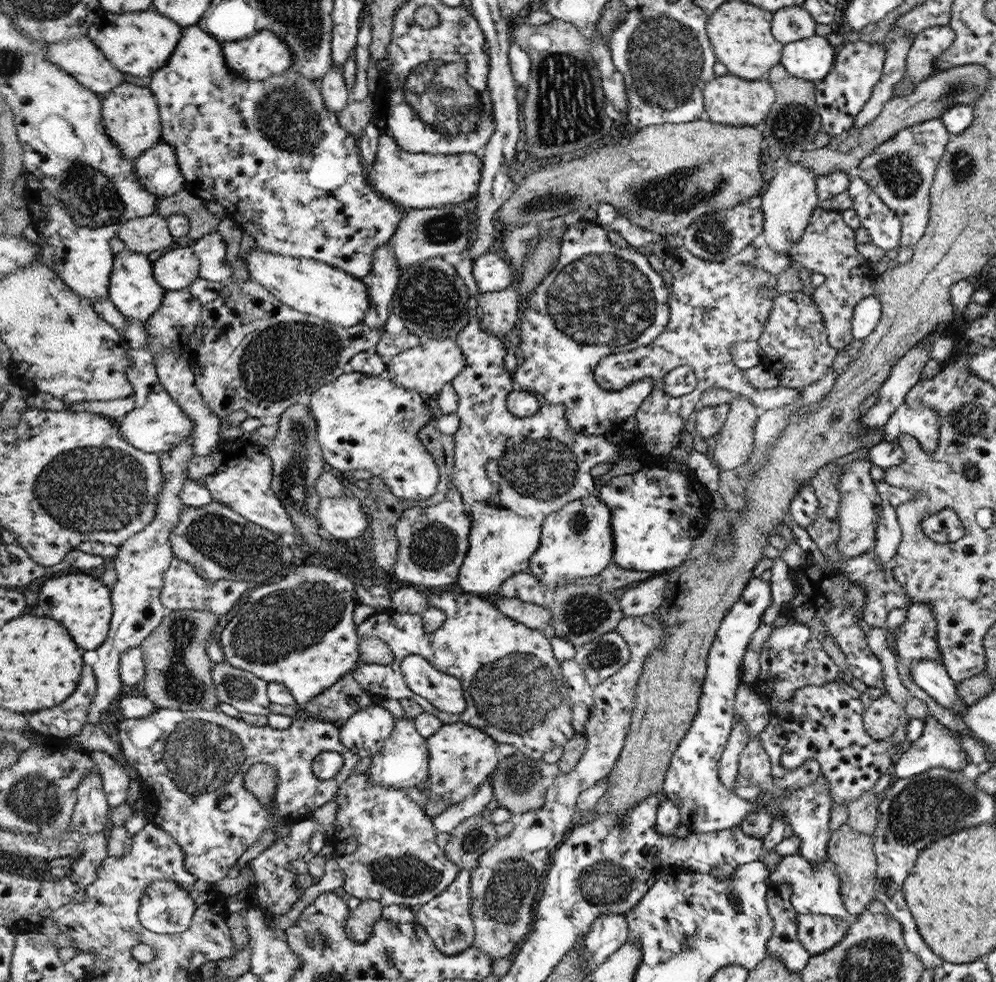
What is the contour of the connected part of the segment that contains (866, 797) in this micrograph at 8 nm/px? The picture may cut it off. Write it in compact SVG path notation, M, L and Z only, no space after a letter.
M867 790L847 807L847 823L856 832L872 834L877 825L879 800L874 791Z

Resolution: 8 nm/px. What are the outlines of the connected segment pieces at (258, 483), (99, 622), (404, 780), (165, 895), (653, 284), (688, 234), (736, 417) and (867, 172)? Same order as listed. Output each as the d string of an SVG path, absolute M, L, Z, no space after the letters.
M244 437L222 439L208 456L196 455L191 462L191 478L208 487L213 501L222 501L240 516L275 533L279 538L284 533L296 534L298 528L288 517L278 494L271 488L274 464L266 446L248 441Z
M81 573L49 579L41 588L40 605L46 612L45 616L64 624L87 651L98 650L111 636L115 619L113 589L106 586L100 577Z
M403 715L387 739L385 746L371 758L368 777L369 782L391 786L392 788L418 787L428 780L429 750L427 739L422 737L414 727L414 719Z
M155 880L148 888L140 916L149 929L160 934L190 930L199 906L193 894L173 880Z
M580 220L576 224L567 226L563 238L561 240L561 247L559 258L557 260L555 269L548 275L541 283L530 293L530 297L525 300L524 318L521 320L521 328L517 333L518 354L520 357L520 364L514 370L516 382L520 384L522 390L528 391L537 395L543 404L564 404L567 408L567 420L572 429L577 433L584 433L585 435L605 435L606 433L617 429L619 433L622 432L623 422L639 410L639 406L644 402L644 399L651 394L653 387L652 379L642 379L641 381L632 383L620 390L608 391L600 386L595 380L595 368L599 366L601 360L606 356L618 354L624 351L632 351L635 348L646 346L652 343L663 334L664 326L668 324L668 286L664 284L662 276L658 271L654 272L652 266L648 264L646 255L638 253L636 249L622 249L615 247L608 239L607 229L602 228L596 221Z
M743 201L732 208L718 210L706 217L700 217L683 232L683 245L688 252L708 262L723 262L730 256L738 254L746 246L750 246L751 242L763 232L762 207L749 208L748 205L750 204Z
M737 395L729 402L729 413L719 434L711 442L710 457L720 469L734 470L744 466L753 451L755 404Z
M937 118L907 126L874 149L856 168L882 202L898 215L901 222L899 246L914 248L927 232L930 189L935 168L950 142L950 135L943 121Z

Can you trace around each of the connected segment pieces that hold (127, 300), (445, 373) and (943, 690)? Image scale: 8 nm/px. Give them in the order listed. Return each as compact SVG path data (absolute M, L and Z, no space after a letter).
M130 248L117 254L111 279L110 299L126 319L149 321L163 306L168 294L168 290L164 289L156 278L155 262L150 260L148 254Z
M454 338L425 339L422 344L386 360L386 370L383 376L390 378L402 388L415 390L424 396L432 396L438 394L445 384L450 383L463 370L466 363L466 356Z
M928 658L911 661L913 679L928 696L932 696L942 708L954 714L965 714L969 707L957 694L955 682L942 662Z

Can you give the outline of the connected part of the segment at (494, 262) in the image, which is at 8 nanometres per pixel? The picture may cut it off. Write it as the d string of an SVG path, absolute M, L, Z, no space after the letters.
M485 252L474 259L472 274L482 293L502 292L512 286L511 265L495 253Z

